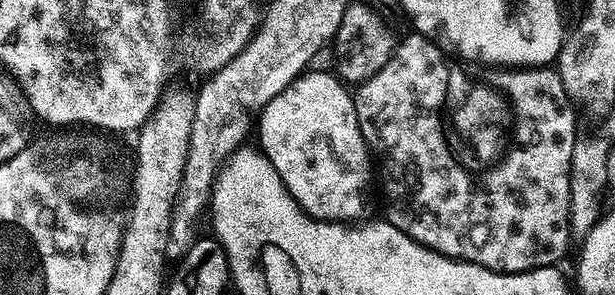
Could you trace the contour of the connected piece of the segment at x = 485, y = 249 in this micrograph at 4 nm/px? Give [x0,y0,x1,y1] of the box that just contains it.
[353,32,579,274]

